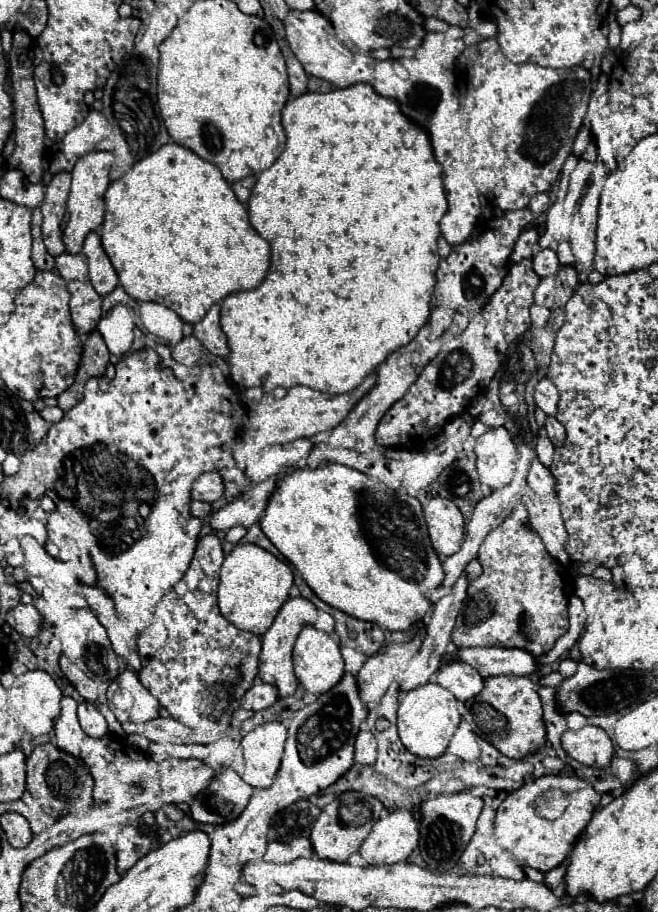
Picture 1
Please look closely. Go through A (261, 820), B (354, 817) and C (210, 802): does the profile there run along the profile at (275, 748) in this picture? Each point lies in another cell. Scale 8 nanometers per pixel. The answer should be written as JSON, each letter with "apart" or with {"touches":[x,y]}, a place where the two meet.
{"A":{"touches":[280,764]},"B":"apart","C":{"touches":[241,778]}}

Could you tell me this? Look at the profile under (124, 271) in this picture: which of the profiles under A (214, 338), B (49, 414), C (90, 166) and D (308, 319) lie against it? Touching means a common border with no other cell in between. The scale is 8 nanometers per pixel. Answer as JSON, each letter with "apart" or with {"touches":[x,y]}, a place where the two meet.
{"A":{"touches":[206,313]},"B":"apart","C":{"touches":[104,206]},"D":{"touches":[269,255]}}

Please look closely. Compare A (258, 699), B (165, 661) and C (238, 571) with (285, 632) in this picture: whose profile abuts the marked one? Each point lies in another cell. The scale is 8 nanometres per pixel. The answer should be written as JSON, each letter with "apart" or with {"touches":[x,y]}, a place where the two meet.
{"A":{"touches":[270,685]},"B":{"touches":[258,656]},"C":{"touches":[276,616]}}

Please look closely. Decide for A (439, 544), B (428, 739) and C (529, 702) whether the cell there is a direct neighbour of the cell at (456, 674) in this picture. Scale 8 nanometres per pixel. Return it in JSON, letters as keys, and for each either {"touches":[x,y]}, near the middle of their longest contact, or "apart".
{"A":"apart","B":{"touches":[445,689]},"C":{"touches":[478,692]}}

